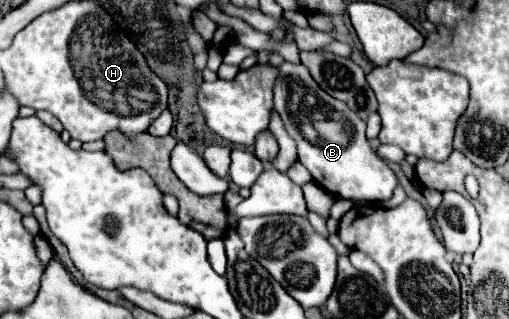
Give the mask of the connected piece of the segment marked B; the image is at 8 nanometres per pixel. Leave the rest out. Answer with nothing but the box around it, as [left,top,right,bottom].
[274,61,398,201]

